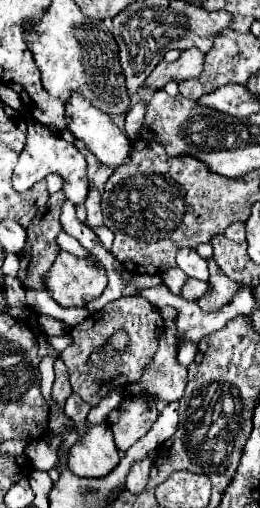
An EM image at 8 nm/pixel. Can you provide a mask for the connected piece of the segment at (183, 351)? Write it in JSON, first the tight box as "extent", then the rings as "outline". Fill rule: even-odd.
{"extent":[177,341,197,367],"outline":[[[187,341],[187,343],[183,343],[183,345],[179,347],[179,355],[177,355],[177,359],[179,359],[181,365],[187,367],[187,365],[195,359],[195,353],[197,353],[197,343]]]}

